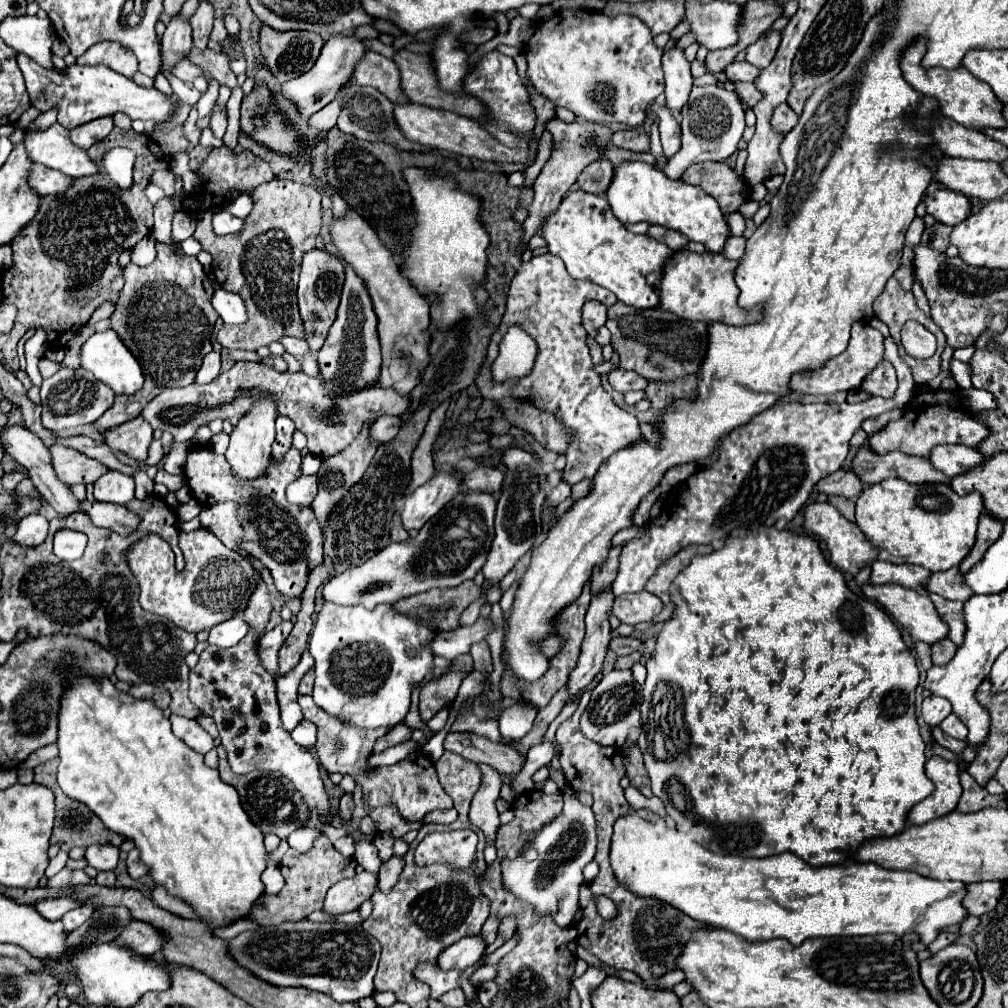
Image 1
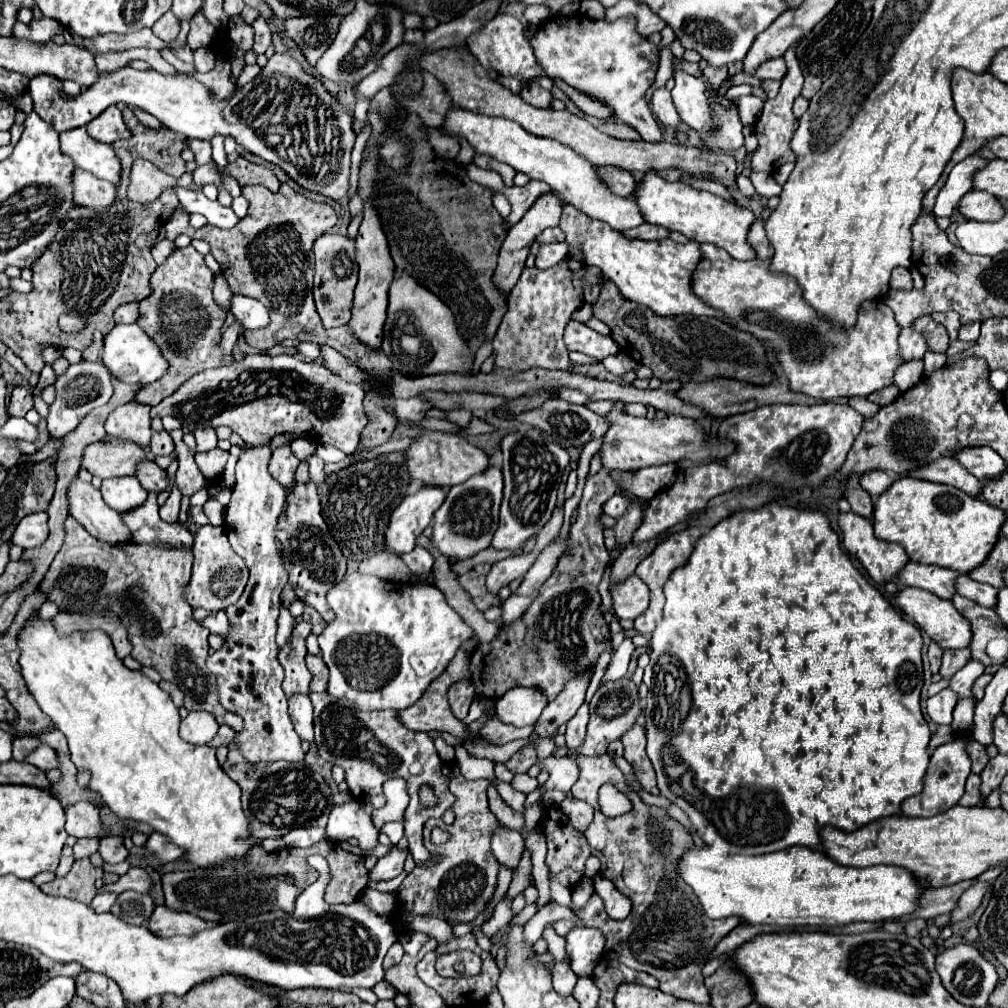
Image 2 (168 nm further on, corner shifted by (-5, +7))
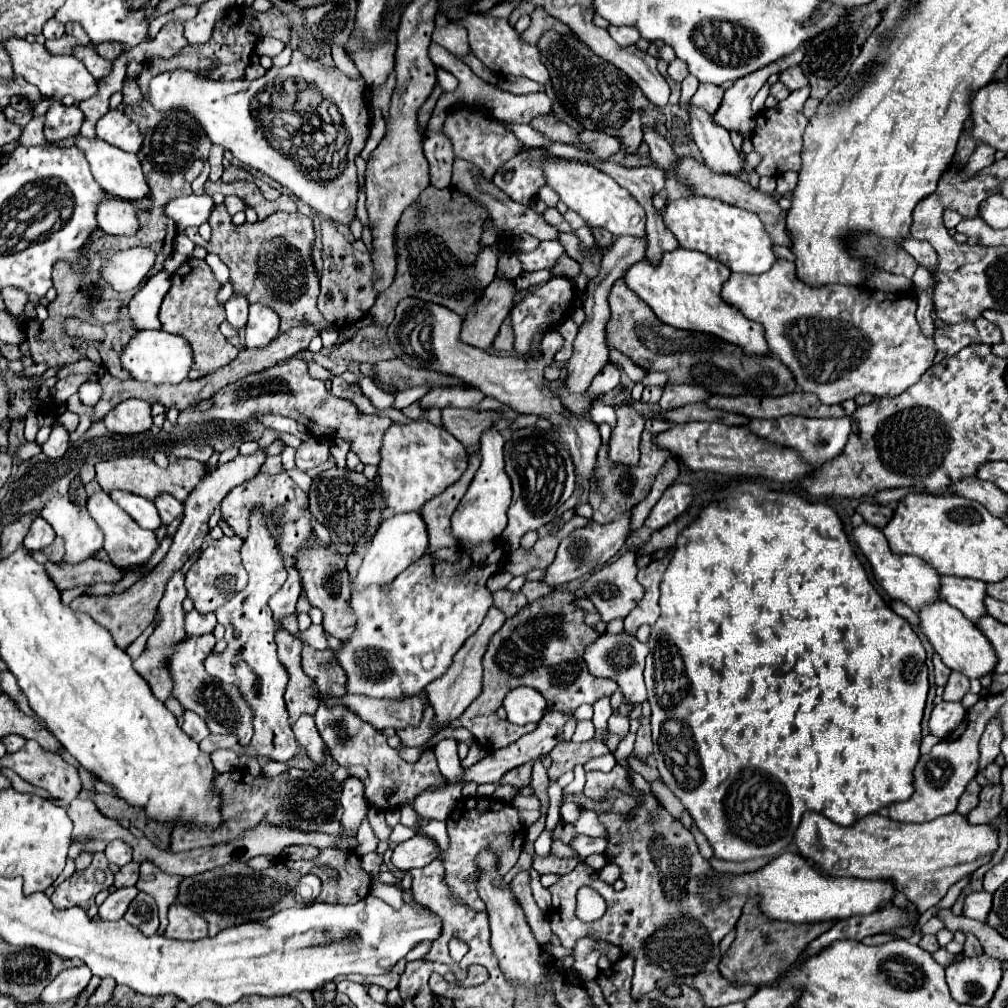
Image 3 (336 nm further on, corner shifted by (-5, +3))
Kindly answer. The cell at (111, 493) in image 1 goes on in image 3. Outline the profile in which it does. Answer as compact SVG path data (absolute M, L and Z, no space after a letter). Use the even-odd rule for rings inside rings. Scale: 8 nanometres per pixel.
M112 491L110 493L112 501L120 505L140 527L156 531L160 527L160 515L156 513L156 505L140 495L134 493L124 493L124 491Z

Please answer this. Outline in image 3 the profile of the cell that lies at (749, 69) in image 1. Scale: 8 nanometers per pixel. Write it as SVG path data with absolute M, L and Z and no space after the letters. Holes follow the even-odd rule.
M790 67L790 69L782 71L780 81L782 81L790 91L796 91L796 89L802 89L802 87L808 85L808 79L804 77L804 73L802 73L800 67Z

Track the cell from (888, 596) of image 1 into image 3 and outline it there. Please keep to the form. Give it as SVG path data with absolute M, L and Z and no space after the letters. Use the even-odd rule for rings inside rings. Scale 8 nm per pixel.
M934 601L934 603L926 605L918 615L920 615L920 621L922 621L922 633L928 637L934 651L942 657L942 661L948 669L960 671L968 679L980 679L980 677L994 671L996 653L992 649L992 643L958 609L950 607L946 601Z

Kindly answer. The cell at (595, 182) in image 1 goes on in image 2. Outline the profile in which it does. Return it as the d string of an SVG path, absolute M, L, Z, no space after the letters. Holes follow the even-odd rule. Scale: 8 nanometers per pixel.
M602 165L598 167L598 177L608 183L608 187L618 193L618 195L624 195L624 197L632 197L632 191L634 191L634 177L630 171L622 169L622 167L614 167L614 165Z

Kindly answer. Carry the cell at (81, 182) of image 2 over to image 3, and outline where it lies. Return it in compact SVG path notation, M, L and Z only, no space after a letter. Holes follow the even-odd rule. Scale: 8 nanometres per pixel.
M108 199L100 203L96 213L98 225L104 233L110 235L132 235L138 231L138 215L128 201Z

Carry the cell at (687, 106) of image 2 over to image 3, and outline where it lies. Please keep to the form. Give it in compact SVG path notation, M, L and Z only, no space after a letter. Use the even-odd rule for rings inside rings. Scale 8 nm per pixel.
M690 107L688 109L688 113L690 113L690 129L692 129L692 135L694 135L694 141L696 141L696 145L698 145L698 149L702 151L702 155L704 155L704 163L712 169L712 171L716 171L716 173L720 173L720 175L738 175L742 169L744 169L744 159L738 155L738 151L734 149L734 145L732 145L732 141L730 141L730 133L724 129L724 127L720 127L720 125L716 125L714 121L712 121L712 115L710 113L706 113L704 109L700 109L700 107Z

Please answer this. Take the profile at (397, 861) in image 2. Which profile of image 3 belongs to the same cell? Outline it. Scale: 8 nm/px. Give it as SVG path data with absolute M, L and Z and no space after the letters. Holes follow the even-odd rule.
M414 835L412 839L400 843L394 853L392 853L392 863L402 869L408 871L412 867L424 867L428 863L432 863L436 857L440 855L440 849L434 841L428 839L428 835Z

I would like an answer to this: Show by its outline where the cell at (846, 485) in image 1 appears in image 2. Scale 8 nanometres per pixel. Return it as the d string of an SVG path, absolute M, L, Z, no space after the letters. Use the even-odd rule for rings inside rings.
M874 469L872 473L862 473L860 475L860 487L864 491L868 491L872 497L878 497L880 493L884 493L894 483L894 479L896 479L896 475L890 477L888 473Z

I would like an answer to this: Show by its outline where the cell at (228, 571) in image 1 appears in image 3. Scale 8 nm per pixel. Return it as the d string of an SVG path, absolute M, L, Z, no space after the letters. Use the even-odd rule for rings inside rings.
M222 537L218 541L212 541L200 555L200 559L190 567L186 575L186 591L188 597L194 601L194 607L200 613L210 613L228 603L236 593L240 593L246 587L246 569L242 567L240 559L240 545L244 541L240 537Z

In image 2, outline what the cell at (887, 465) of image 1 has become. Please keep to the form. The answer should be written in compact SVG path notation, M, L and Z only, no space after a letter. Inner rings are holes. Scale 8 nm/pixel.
M940 457L940 461L932 461L932 465L924 465L924 469L916 469L916 473L908 473L908 477L952 485L972 497L976 497L982 487L982 483L974 475L970 475L954 457Z

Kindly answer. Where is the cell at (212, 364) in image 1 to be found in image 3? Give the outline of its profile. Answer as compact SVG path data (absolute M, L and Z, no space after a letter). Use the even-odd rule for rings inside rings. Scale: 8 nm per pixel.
M232 293L232 297L226 301L226 321L234 327L244 327L248 319L248 301L246 297L240 297L238 293Z

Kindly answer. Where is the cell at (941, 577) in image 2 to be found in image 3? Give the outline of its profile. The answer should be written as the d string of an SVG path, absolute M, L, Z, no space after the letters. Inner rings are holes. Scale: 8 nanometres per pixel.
M942 577L940 595L946 603L960 609L970 621L978 623L980 617L986 615L984 597L986 597L986 583L976 579L964 577Z

